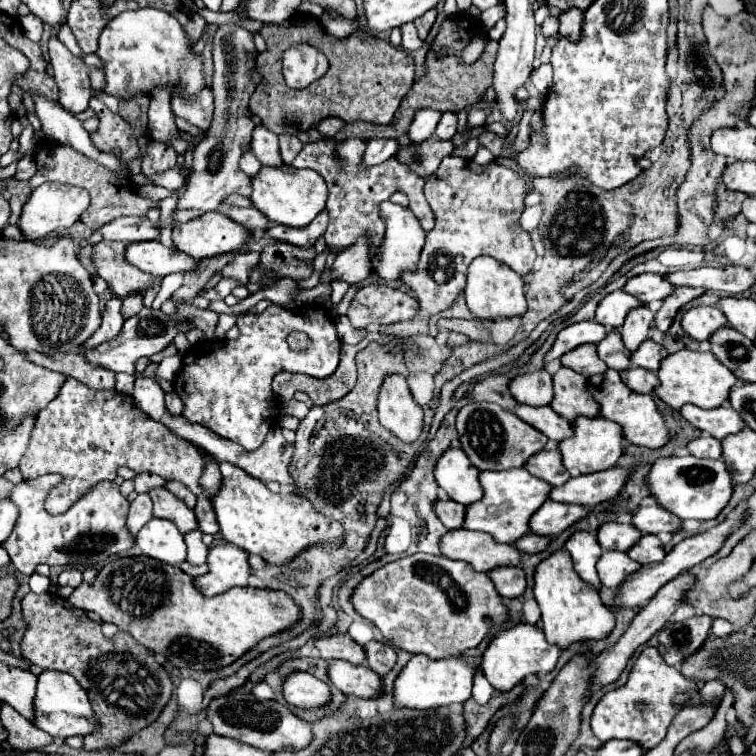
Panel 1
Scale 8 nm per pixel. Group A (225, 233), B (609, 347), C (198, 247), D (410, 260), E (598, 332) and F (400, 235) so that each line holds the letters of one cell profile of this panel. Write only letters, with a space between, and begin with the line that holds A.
A C
B
D F
E

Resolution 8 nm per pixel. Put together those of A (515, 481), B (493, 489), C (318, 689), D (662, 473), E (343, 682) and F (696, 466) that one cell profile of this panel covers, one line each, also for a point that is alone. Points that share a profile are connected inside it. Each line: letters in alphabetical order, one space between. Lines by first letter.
A B
C
D F
E

